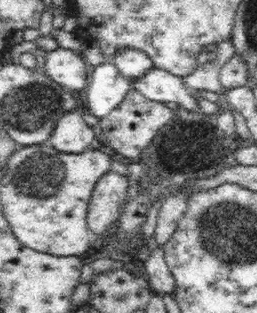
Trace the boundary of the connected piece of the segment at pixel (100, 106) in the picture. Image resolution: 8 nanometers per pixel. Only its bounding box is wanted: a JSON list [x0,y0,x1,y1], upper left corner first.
[85,61,131,119]

